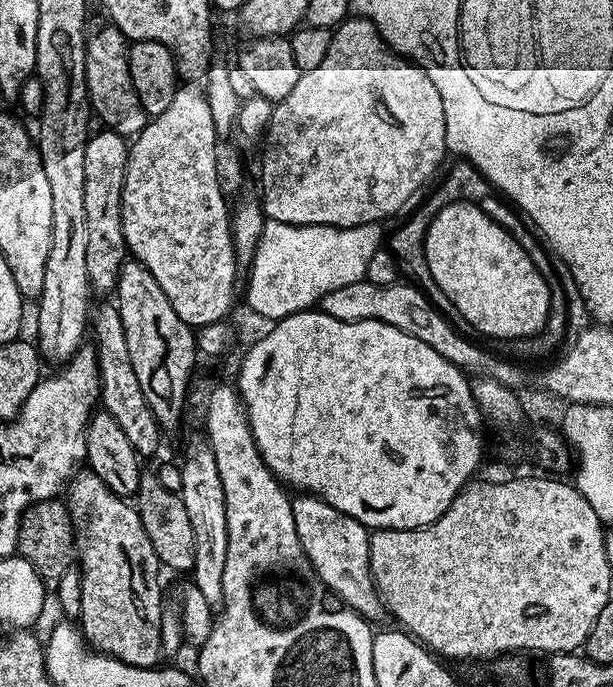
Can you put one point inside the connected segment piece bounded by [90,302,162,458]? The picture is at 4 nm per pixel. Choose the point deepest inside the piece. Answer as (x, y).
(120, 395)

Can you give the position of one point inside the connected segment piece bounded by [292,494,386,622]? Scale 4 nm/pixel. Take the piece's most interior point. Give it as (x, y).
(338, 546)

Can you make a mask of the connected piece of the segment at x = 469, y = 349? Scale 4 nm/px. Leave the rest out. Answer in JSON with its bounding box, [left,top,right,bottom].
[318,279,524,389]

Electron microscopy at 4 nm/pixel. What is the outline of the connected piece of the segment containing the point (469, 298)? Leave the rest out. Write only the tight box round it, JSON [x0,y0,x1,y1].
[424,201,552,342]

